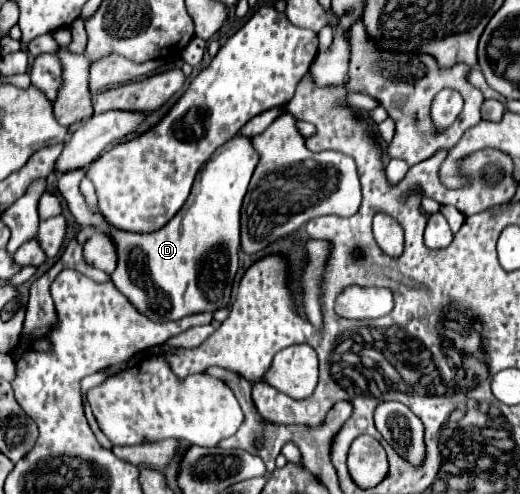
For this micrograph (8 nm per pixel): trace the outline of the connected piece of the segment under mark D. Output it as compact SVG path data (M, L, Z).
M238 132L202 166L198 182L192 186L190 202L186 202L162 230L150 234L114 228L100 210L92 210L78 190L78 178L84 176L82 170L60 176L58 190L80 226L94 226L100 232L108 230L118 256L118 266L112 274L116 288L150 320L168 322L194 312L216 312L228 306L232 280L238 270L238 214L256 164L258 152L254 150L252 136L242 136Z

